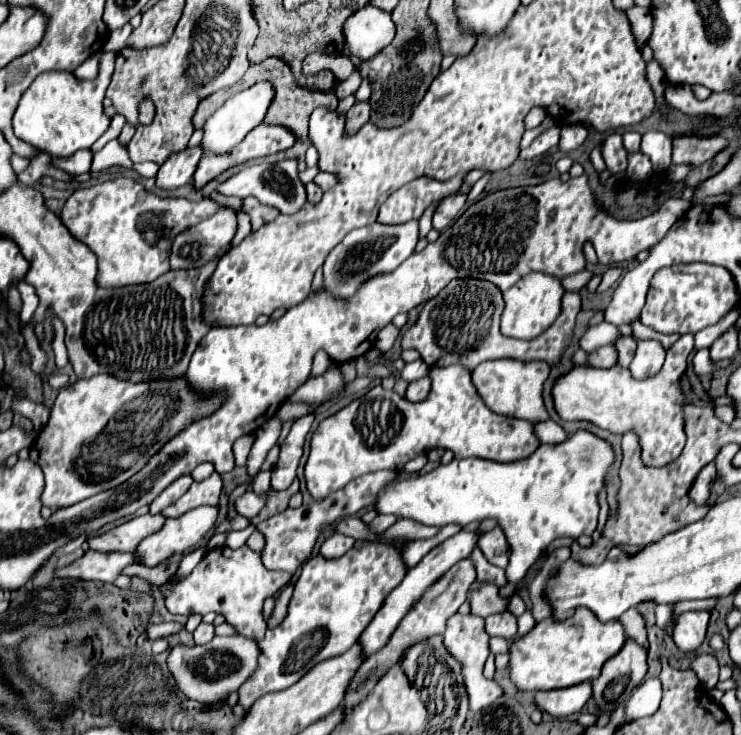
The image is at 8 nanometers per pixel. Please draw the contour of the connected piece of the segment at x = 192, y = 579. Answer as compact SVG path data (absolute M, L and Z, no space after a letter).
M221 546L207 550L203 560L193 568L191 574L187 574L185 578L173 578L161 584L159 590L165 596L165 606L171 614L203 616L207 612L215 612L221 614L225 622L237 630L237 634L261 640L267 630L267 624L261 616L263 602L269 596L277 596L277 592L289 584L291 576L291 572L267 570L261 562L261 554L253 552L247 546L241 546L237 550Z

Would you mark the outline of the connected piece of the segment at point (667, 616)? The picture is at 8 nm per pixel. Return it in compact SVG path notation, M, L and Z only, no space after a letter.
M667 604L667 606L657 606L655 608L655 622L659 628L665 628L671 620L671 610L673 610L673 604Z

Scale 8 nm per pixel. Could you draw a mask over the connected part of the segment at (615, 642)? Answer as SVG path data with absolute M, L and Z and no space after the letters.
M577 610L571 618L567 618L565 622L553 622L553 618L541 620L539 624L535 624L535 628L515 640L511 644L511 680L515 682L515 686L519 690L531 690L531 692L539 692L539 690L555 690L555 688L569 688L581 682L591 682L601 674L603 664L613 658L621 646L625 644L627 636L625 630L621 632L621 622L613 620L613 622L597 622L597 618L593 618L593 614L589 614L589 610Z

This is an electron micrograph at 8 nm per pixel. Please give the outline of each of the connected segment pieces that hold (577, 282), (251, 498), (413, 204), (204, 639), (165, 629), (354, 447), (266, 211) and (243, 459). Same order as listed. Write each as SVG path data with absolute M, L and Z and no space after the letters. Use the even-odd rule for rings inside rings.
M587 269L565 277L561 282L566 291L580 291L586 286L593 274Z
M247 490L243 496L235 500L235 510L245 518L253 518L265 506L265 500L267 500L267 494L259 498L253 490Z
M457 174L446 182L437 182L433 178L415 178L385 200L385 204L379 208L377 222L405 224L409 220L419 220L427 206L447 194L453 194L463 184L463 178L465 174Z
M199 624L199 628L193 632L195 644L207 644L213 638L213 624Z
M164 622L157 625L149 625L146 629L149 640L168 636L180 630L179 625L175 622Z
M459 364L430 369L431 394L423 402L413 404L393 390L389 392L375 386L363 398L353 400L333 416L319 422L311 436L311 452L305 464L307 490L315 500L323 500L353 478L375 470L401 472L411 458L427 454L433 448L451 450L455 458L477 456L493 462L515 462L531 456L541 446L531 422L499 416L485 406L471 382L471 370ZM379 394L381 412L373 422L369 440L365 440L357 426L357 416L363 404L373 404Z
M245 198L245 200L243 200L243 210L251 216L253 230L261 228L265 222L269 222L269 220L273 220L273 218L279 216L279 210L277 210L277 208L265 206L265 204L257 202L255 198Z
M245 434L241 436L235 444L233 444L233 456L235 456L235 464L237 466L245 466L249 456L249 450L253 446L255 436L253 434Z

